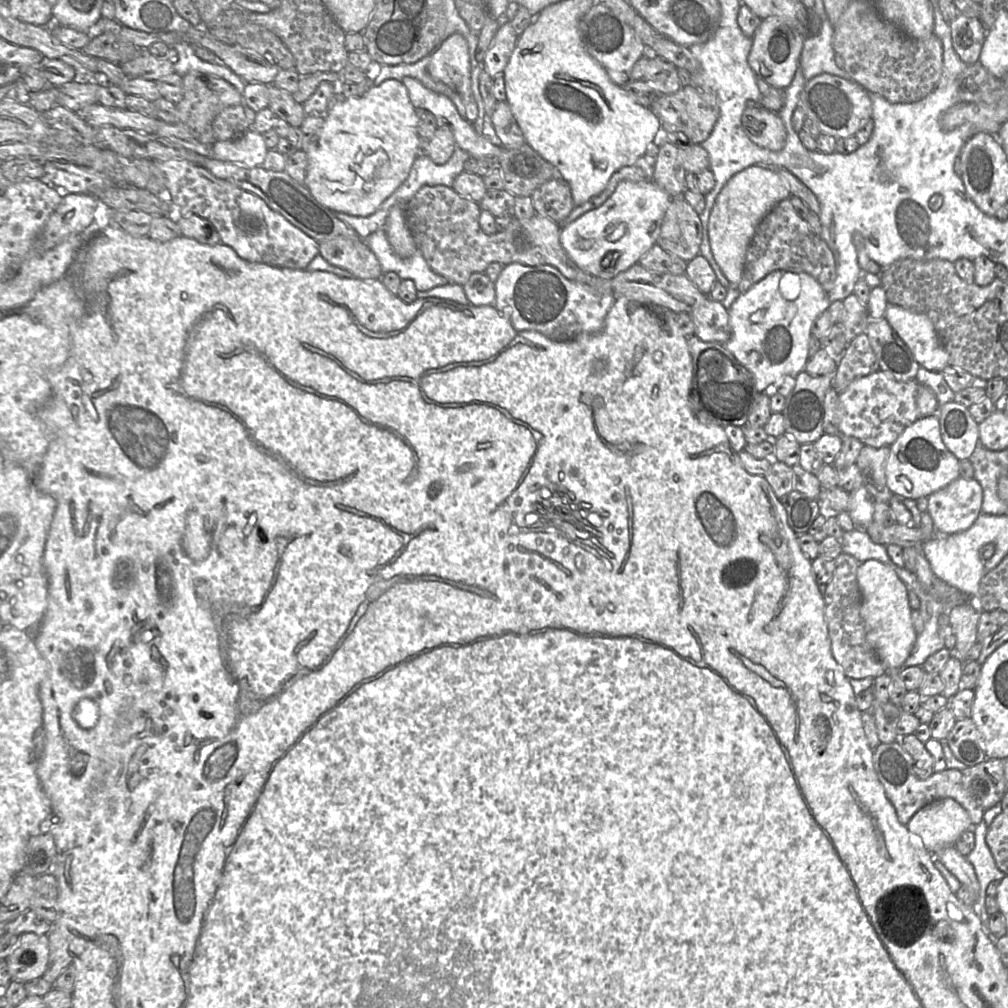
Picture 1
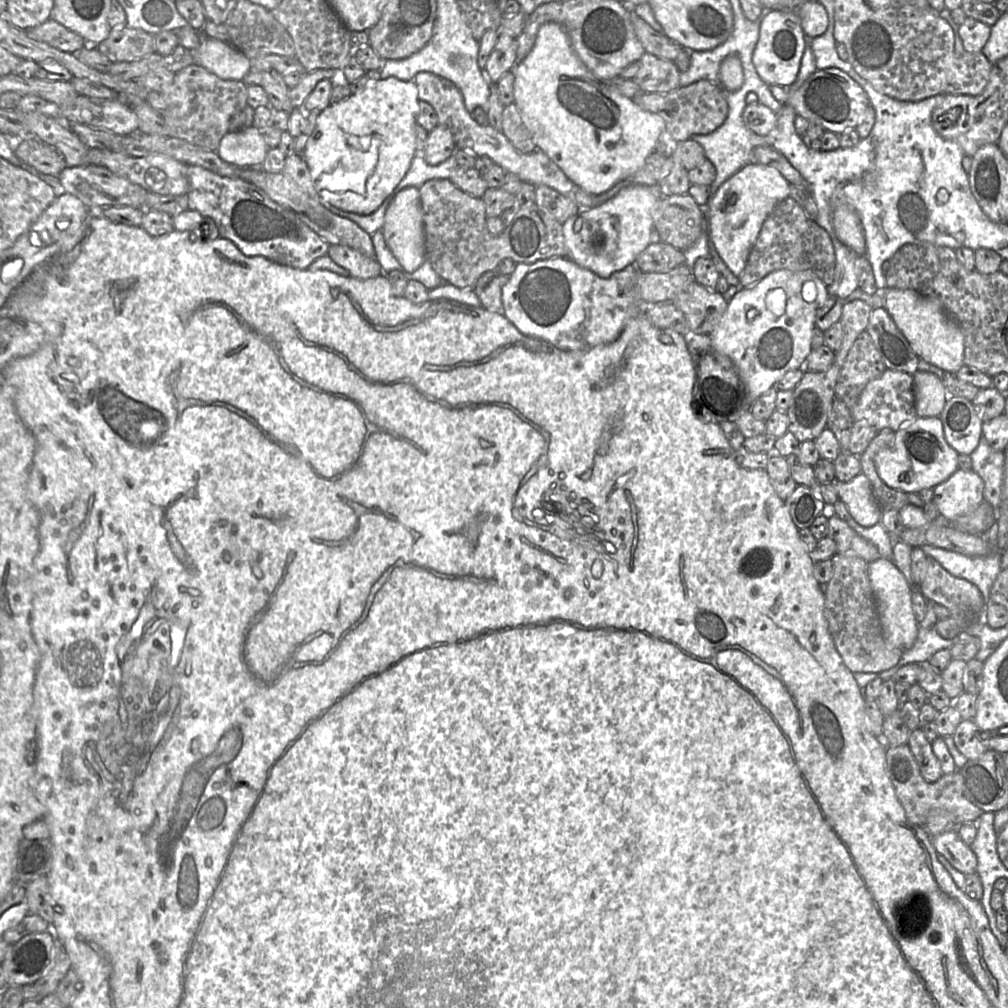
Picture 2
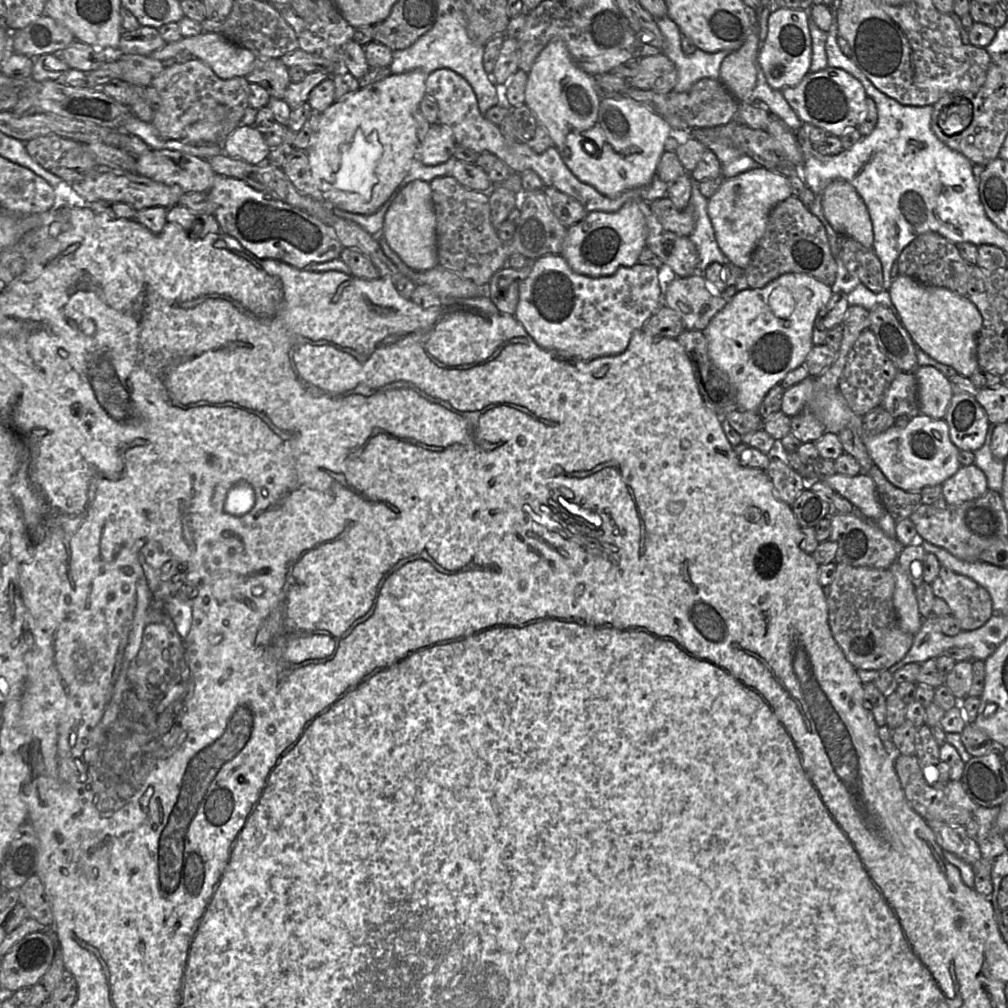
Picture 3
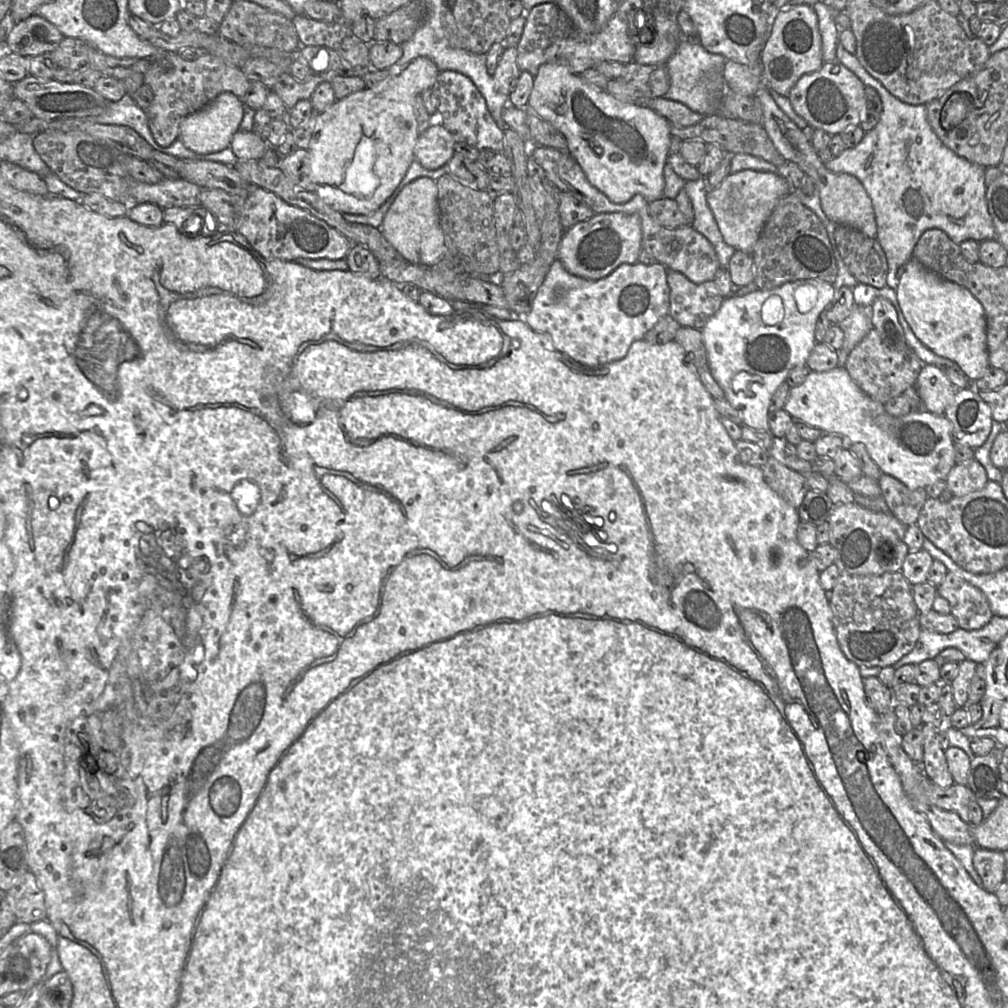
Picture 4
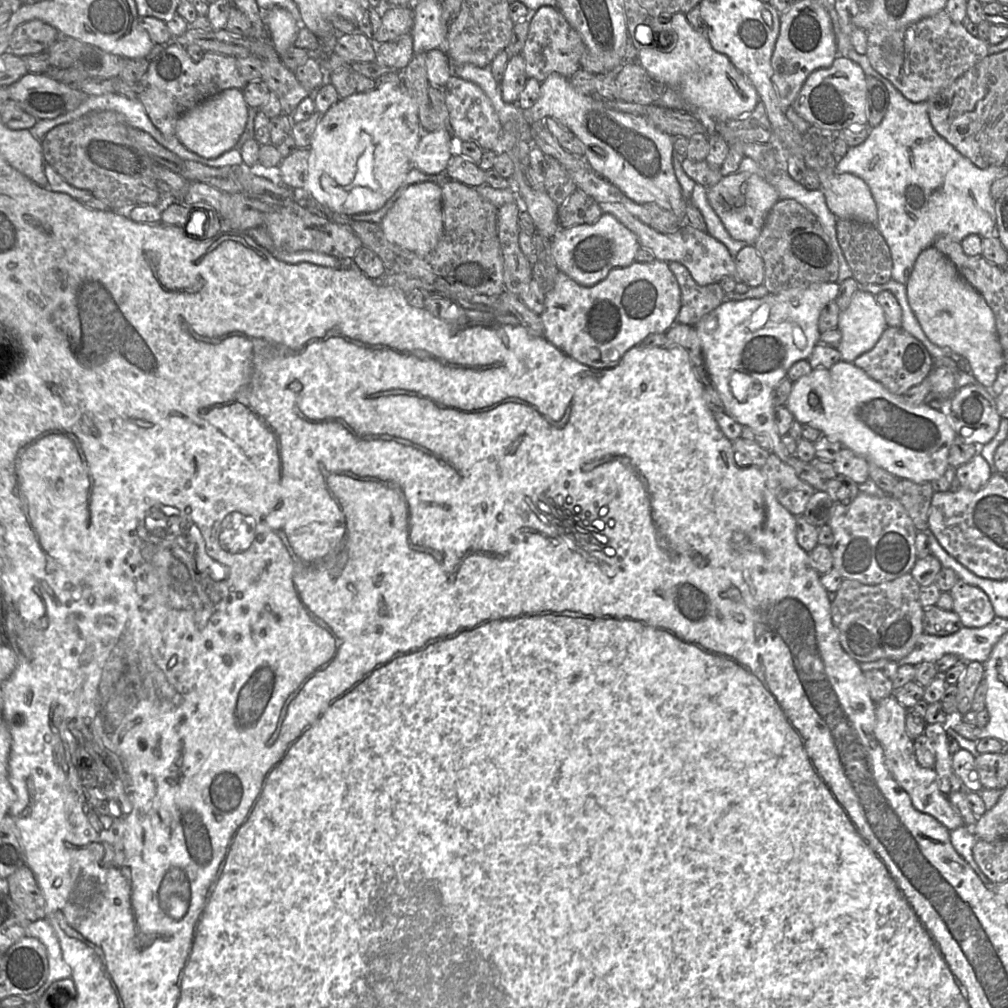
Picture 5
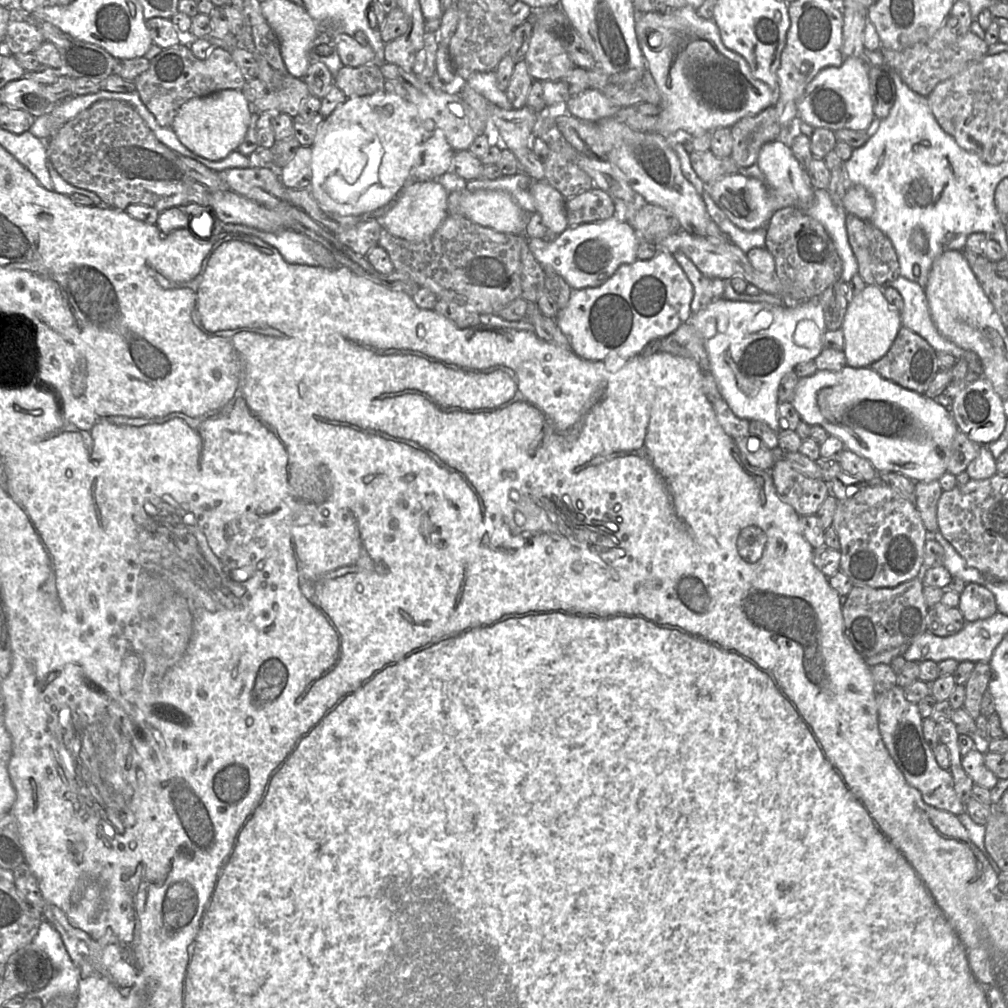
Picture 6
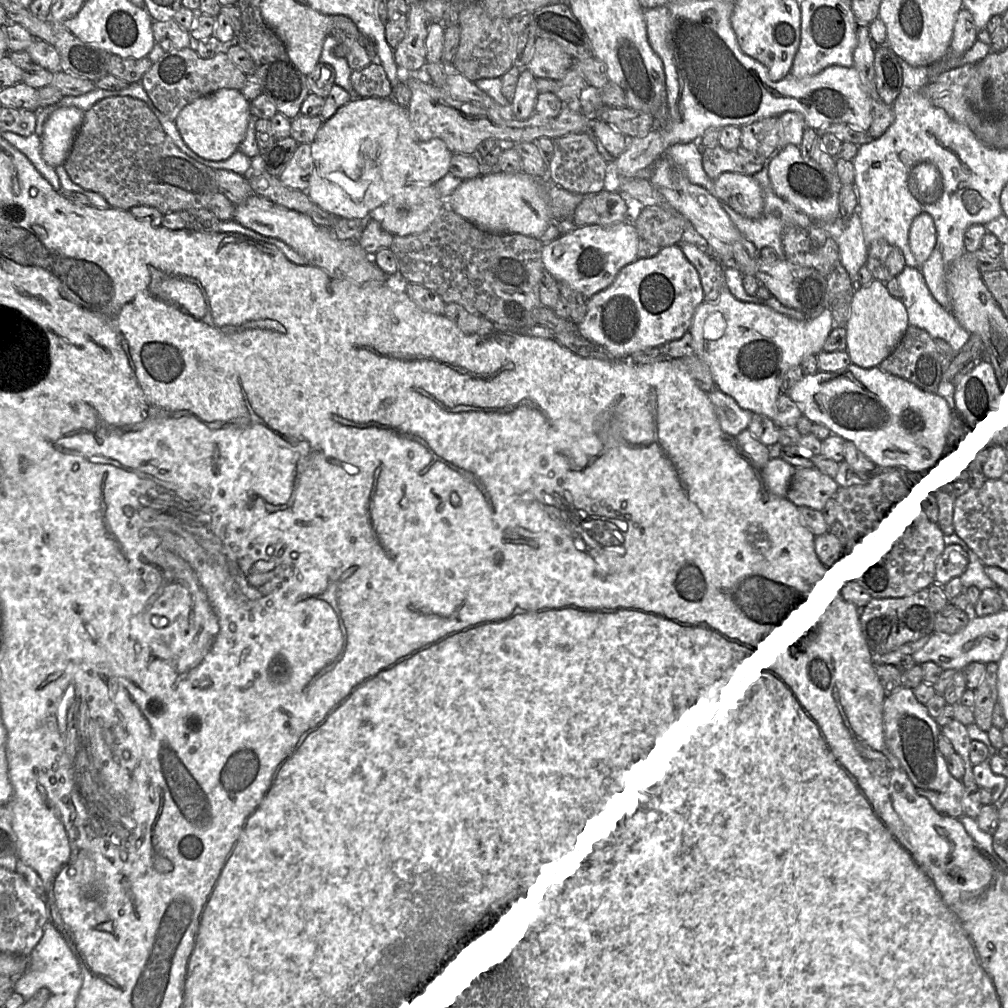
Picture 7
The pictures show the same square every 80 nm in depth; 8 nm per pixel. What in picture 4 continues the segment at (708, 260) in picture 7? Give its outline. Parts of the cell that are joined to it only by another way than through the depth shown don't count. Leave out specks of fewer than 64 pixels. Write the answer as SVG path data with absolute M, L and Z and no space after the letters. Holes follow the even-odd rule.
M668 269L669 314L681 326L701 329L721 307L725 297L714 281L693 283L680 272Z

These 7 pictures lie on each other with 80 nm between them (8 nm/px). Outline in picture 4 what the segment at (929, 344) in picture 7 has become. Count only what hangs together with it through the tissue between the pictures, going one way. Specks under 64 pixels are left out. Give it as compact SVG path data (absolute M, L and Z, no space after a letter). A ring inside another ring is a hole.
M871 330L848 354L845 369L855 384L870 398L882 404L915 386L921 369L926 365L912 348L894 351L885 346L878 333Z

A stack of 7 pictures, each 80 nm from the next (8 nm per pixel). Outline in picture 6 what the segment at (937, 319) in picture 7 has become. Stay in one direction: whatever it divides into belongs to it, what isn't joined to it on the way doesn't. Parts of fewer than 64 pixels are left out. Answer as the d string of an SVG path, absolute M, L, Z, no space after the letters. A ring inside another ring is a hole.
M902 276L890 281L887 286L896 289L903 299L901 312L902 326L910 329L924 338L936 352L946 352L956 358L965 359L968 371L982 376L981 362L978 355L967 351L948 340L938 331L931 317L924 288L916 281L908 280Z

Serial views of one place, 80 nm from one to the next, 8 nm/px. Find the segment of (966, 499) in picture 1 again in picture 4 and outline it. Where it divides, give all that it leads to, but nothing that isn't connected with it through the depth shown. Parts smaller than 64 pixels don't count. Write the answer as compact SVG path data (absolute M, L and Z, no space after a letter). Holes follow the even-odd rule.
M972 458L956 464L945 481L946 488L953 496L961 497L983 489L988 482L988 477L983 465Z

